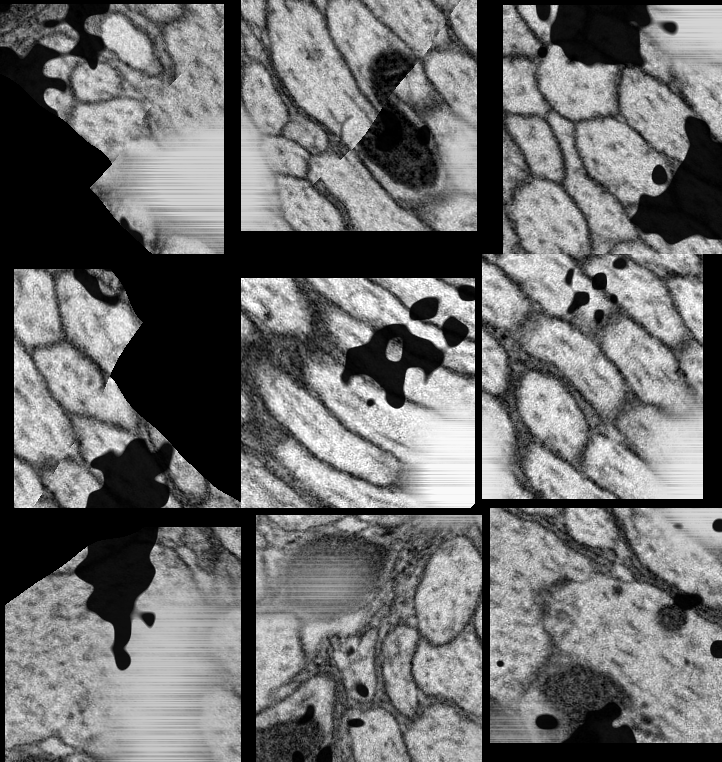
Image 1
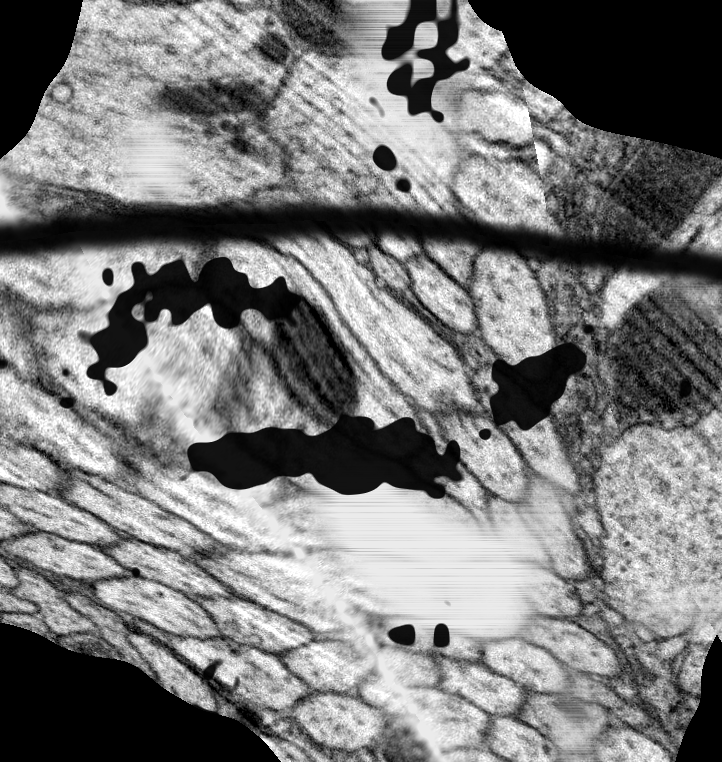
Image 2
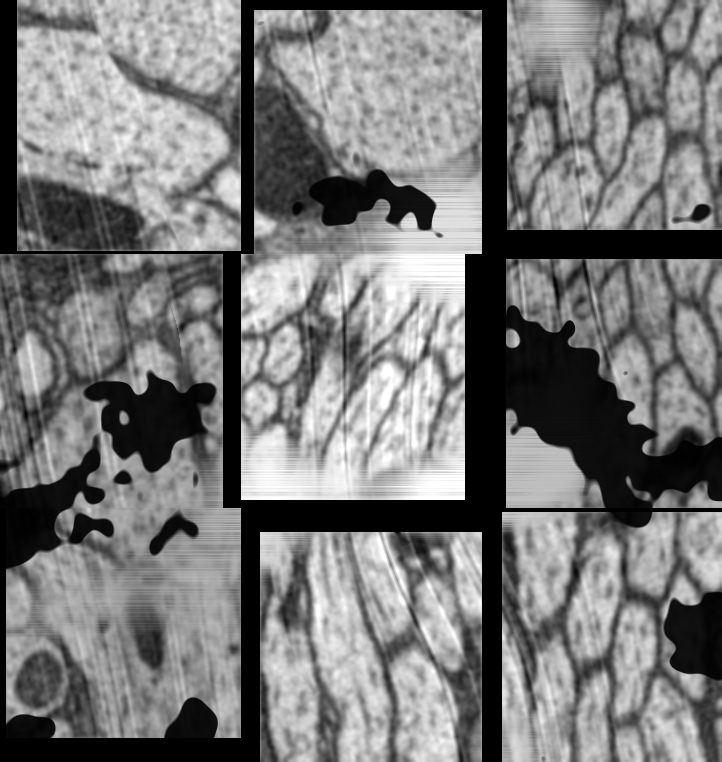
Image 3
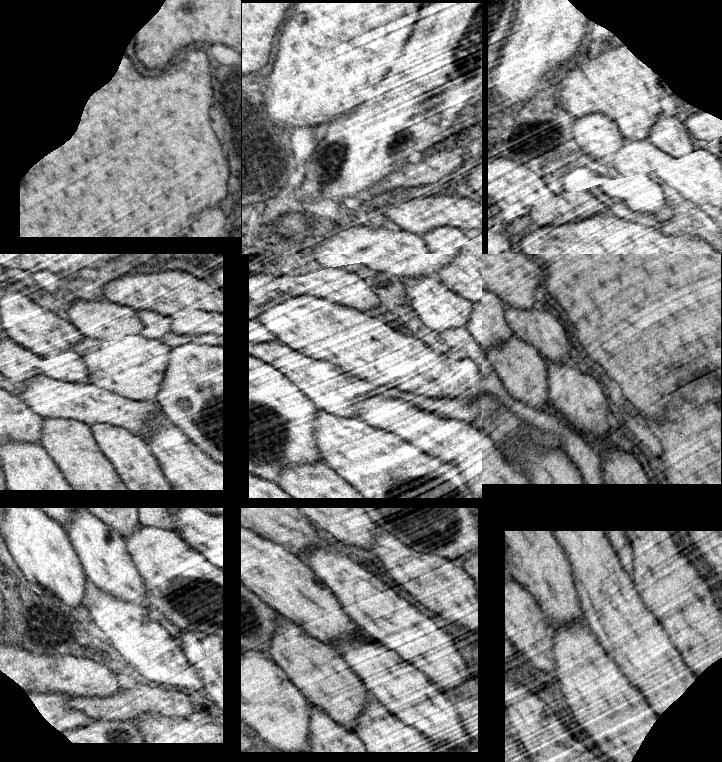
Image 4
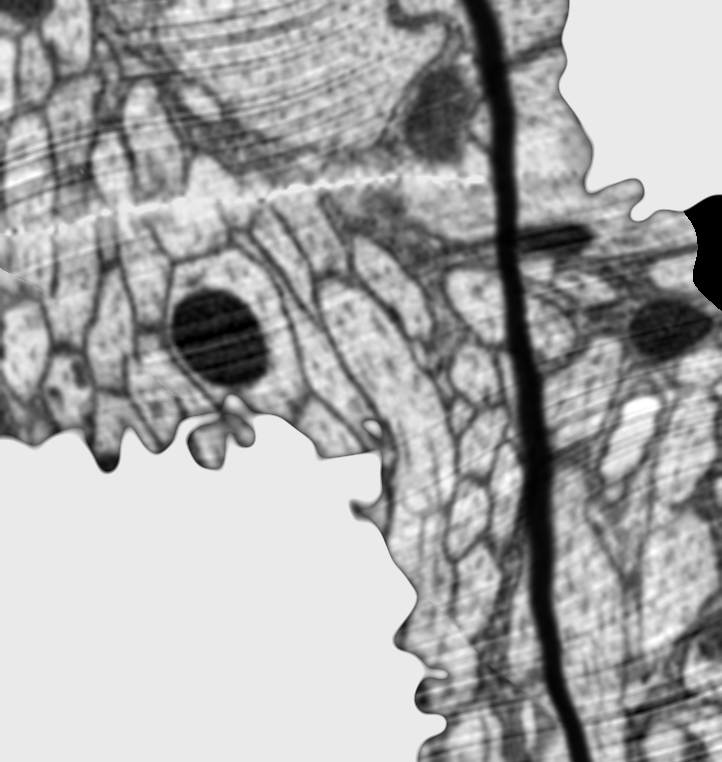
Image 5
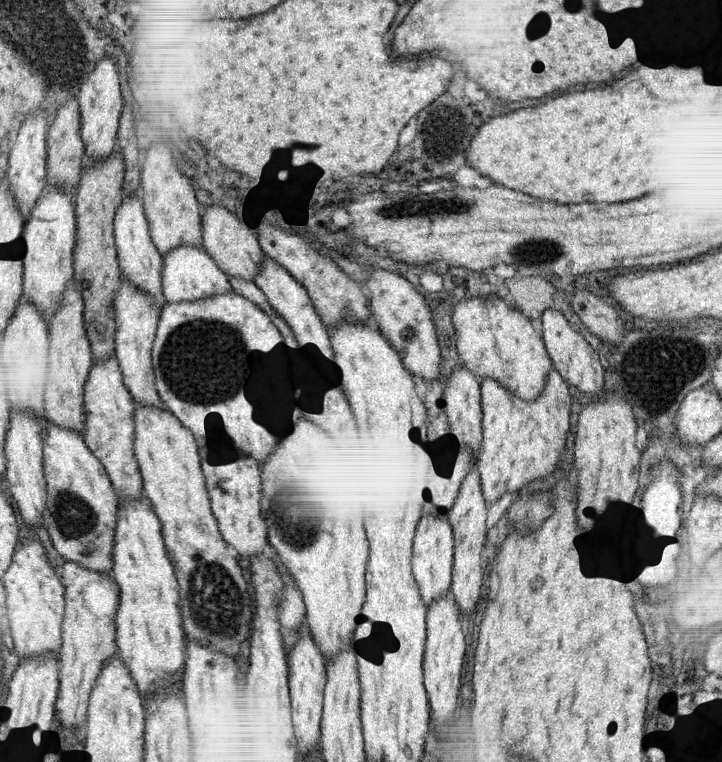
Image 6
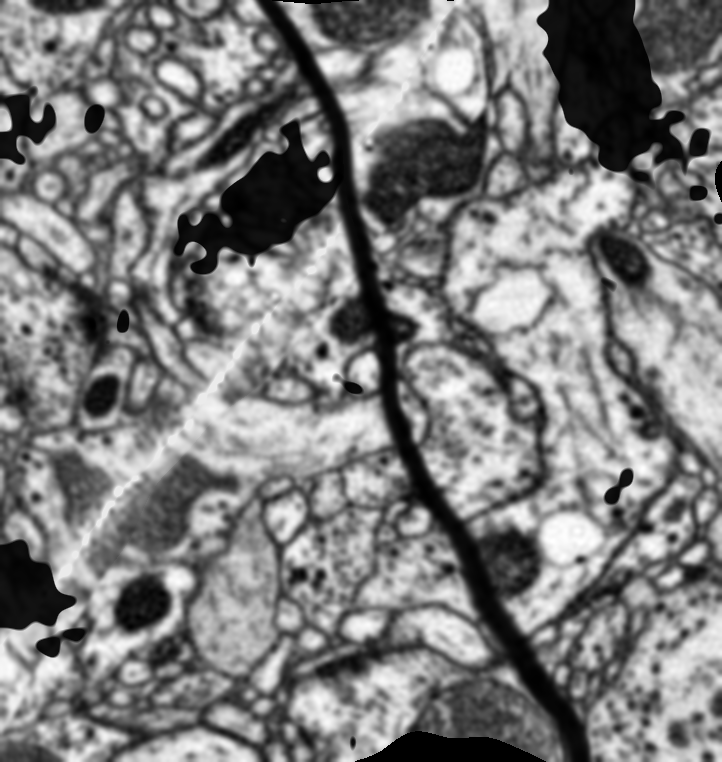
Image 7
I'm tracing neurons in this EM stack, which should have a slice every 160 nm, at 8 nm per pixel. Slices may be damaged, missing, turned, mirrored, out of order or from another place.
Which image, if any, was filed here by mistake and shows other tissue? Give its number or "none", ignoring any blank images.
7

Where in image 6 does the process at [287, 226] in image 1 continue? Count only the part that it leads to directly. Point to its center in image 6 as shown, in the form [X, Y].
[467, 514]

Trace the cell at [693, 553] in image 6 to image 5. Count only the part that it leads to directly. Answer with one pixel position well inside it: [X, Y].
[687, 454]

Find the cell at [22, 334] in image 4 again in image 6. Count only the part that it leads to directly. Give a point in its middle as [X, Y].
[173, 217]

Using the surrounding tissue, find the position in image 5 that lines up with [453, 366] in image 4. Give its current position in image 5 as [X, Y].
[436, 414]

